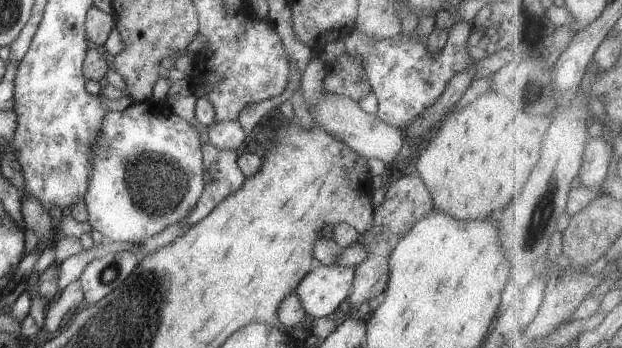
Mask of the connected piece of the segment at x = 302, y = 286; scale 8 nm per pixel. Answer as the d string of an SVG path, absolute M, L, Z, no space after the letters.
M321 265L304 275L295 293L307 316L324 318L330 316L349 296L354 277L354 267Z

